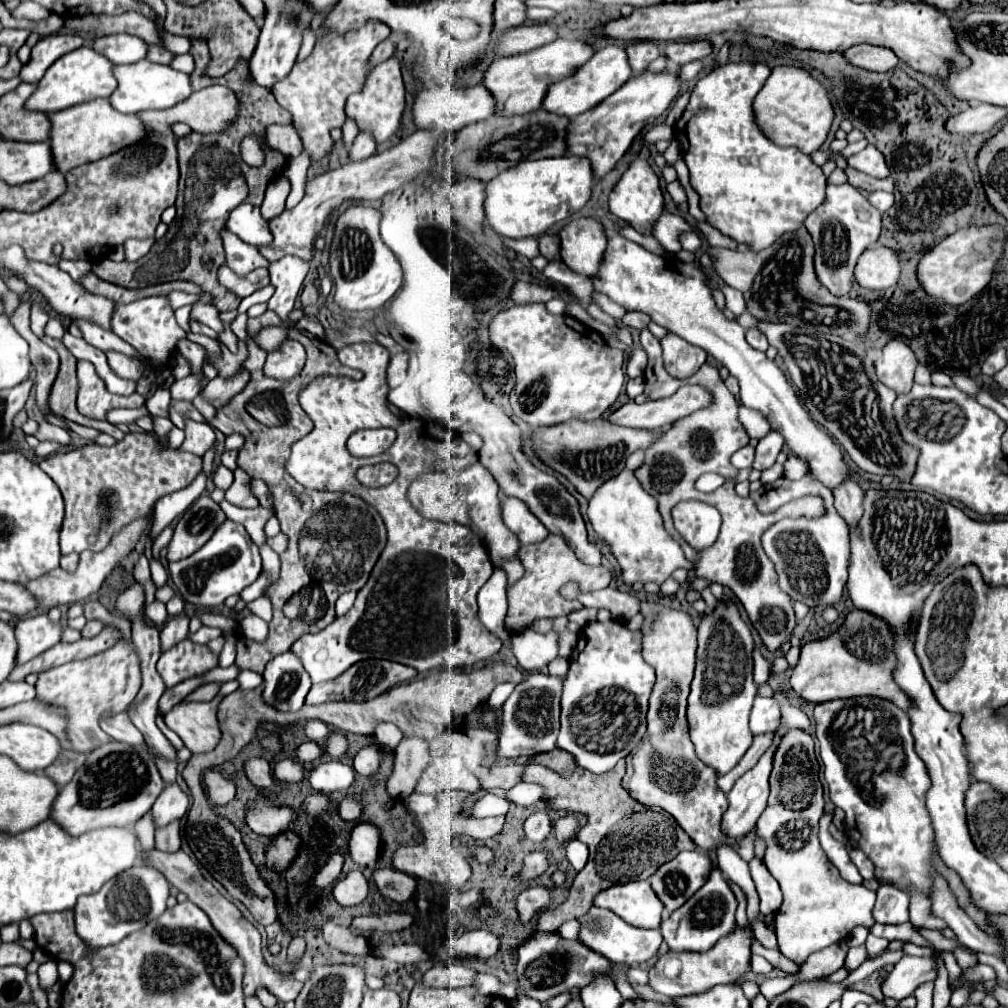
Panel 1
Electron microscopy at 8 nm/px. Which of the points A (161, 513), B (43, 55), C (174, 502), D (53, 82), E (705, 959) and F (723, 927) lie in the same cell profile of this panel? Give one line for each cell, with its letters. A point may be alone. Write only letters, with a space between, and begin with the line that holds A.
A C
B
D
E
F

